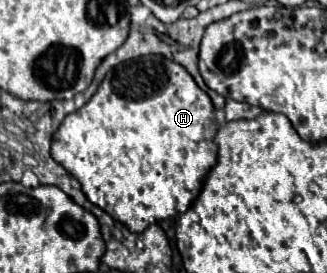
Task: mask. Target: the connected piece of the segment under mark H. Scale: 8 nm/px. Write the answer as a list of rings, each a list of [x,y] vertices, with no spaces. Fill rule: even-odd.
[[[147,55],[147,57],[139,57],[139,59],[133,59],[129,63],[123,63],[115,69],[111,69],[103,83],[99,85],[97,93],[81,107],[77,109],[75,113],[67,115],[65,121],[61,123],[61,127],[53,133],[53,141],[51,141],[51,157],[63,165],[79,183],[81,183],[81,189],[83,193],[87,195],[87,199],[101,207],[105,213],[113,215],[113,219],[121,221],[123,225],[129,227],[129,231],[133,233],[141,233],[145,231],[145,227],[161,221],[161,219],[167,219],[167,217],[173,217],[173,215],[181,215],[185,213],[193,201],[197,199],[197,195],[201,193],[201,187],[203,187],[203,181],[205,181],[205,175],[209,173],[209,169],[217,163],[217,155],[215,155],[215,143],[213,143],[213,137],[217,133],[217,121],[215,121],[215,107],[209,99],[209,95],[197,87],[197,83],[193,81],[193,77],[189,75],[189,71],[185,67],[181,67],[179,63],[171,61],[171,59],[165,59],[161,55]]]

